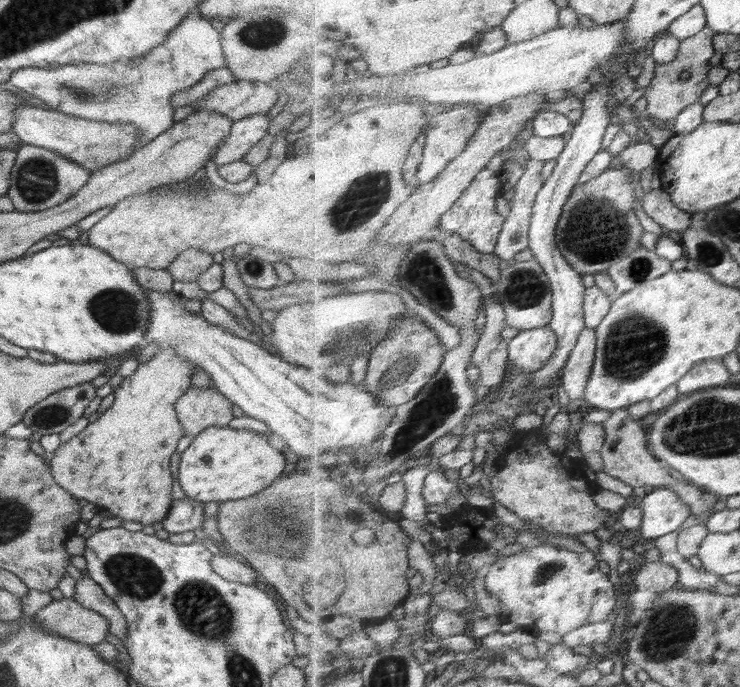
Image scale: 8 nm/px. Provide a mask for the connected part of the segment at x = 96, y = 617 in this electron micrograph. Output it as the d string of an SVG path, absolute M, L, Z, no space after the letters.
M74 598L53 600L38 610L33 618L52 634L82 644L104 642L109 632L109 622L105 616L82 606Z

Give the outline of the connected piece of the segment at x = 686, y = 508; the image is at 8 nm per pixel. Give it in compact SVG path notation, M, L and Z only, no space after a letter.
M657 487L641 504L645 510L642 534L650 539L676 532L693 514L692 507L672 487Z

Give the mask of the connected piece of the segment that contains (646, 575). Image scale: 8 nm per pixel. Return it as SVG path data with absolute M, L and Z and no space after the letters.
M653 561L644 565L635 578L638 590L652 590L652 592L664 592L674 589L680 582L680 573L675 566L665 562Z

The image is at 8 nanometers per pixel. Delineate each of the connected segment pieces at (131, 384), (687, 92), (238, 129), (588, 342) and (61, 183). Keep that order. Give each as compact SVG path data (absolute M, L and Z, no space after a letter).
M163 346L150 360L140 363L136 372L124 378L120 388L113 390L112 406L51 455L51 475L55 482L74 498L93 502L102 510L110 512L111 516L124 521L132 520L143 525L161 522L173 501L174 476L170 472L170 457L177 450L178 442L186 435L178 420L175 404L191 388L190 377L194 368L197 367L178 356L178 352L170 346Z
M710 26L692 38L682 41L677 59L671 65L658 64L655 81L646 89L648 100L646 114L660 126L671 126L684 109L700 103L701 96L709 86L715 85L708 80L712 72L712 58L716 58L715 38L719 32Z
M253 114L233 121L231 131L216 151L216 166L242 160L267 134L271 119L266 114Z
M586 328L563 370L561 384L570 399L585 398L597 356L597 330Z
M25 143L19 144L15 149L17 155L10 171L6 196L11 198L18 212L38 212L58 206L72 198L90 178L91 173L85 168L53 150Z

